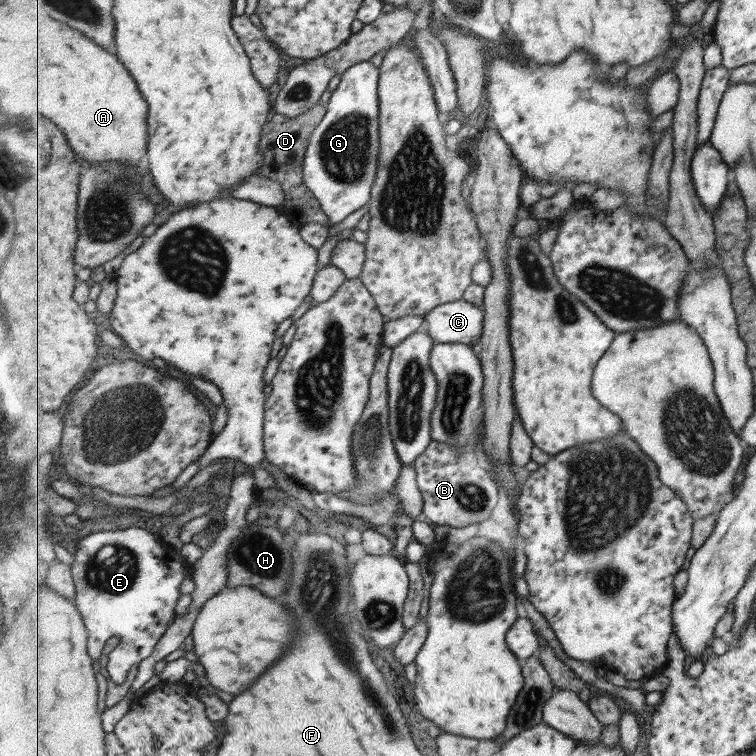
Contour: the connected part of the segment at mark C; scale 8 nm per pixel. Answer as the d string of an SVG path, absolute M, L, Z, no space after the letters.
M467 300L441 304L425 316L426 328L437 343L473 344L484 333L484 308Z

